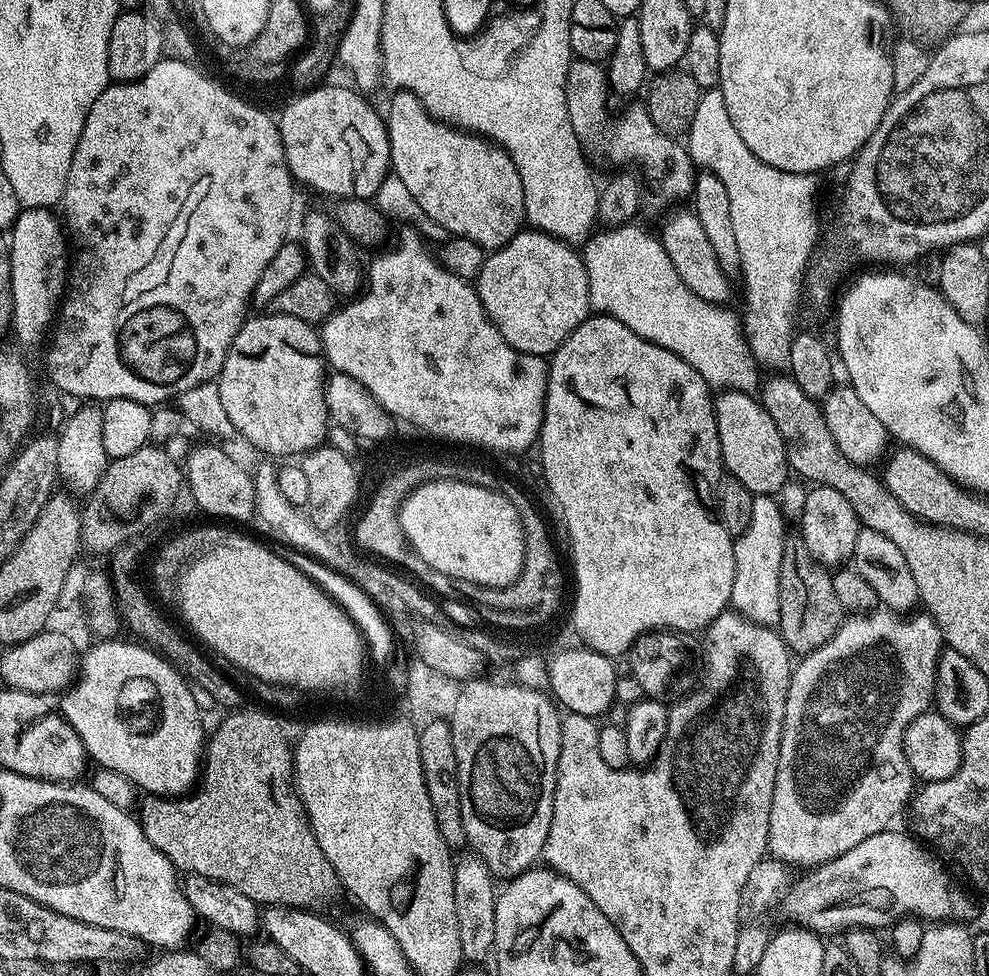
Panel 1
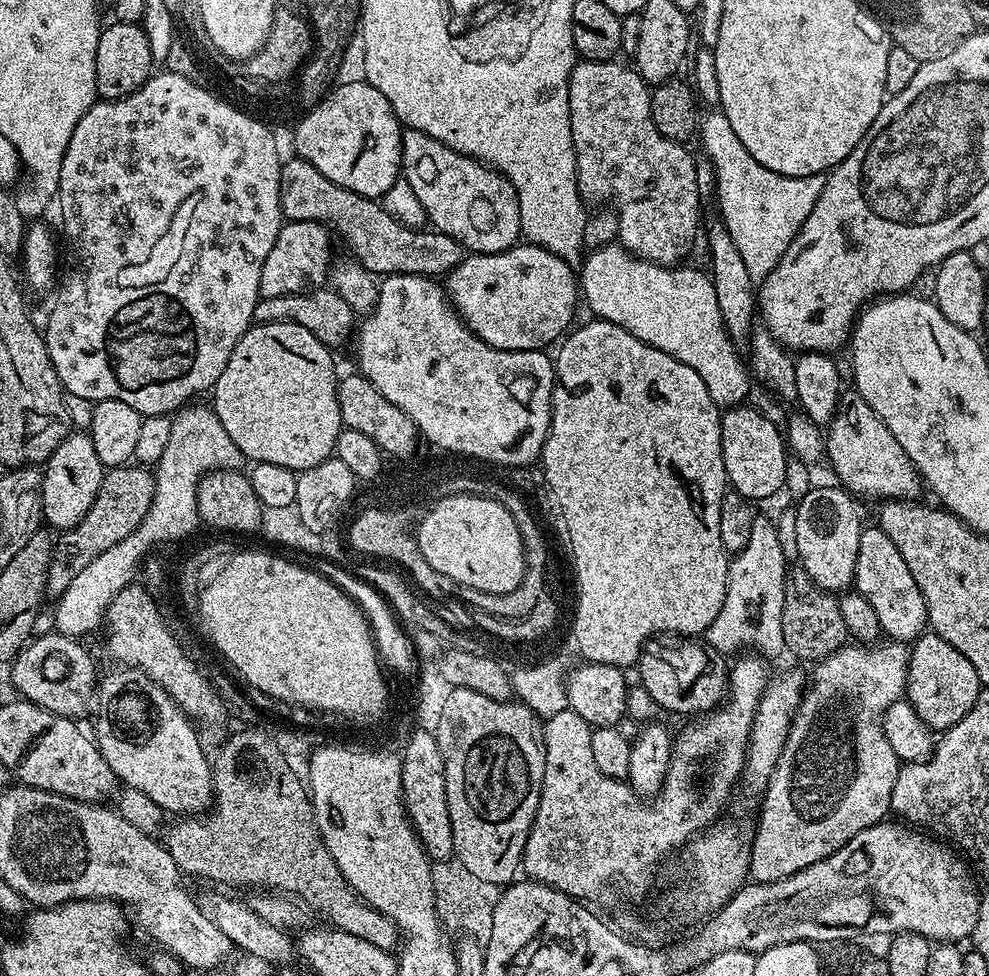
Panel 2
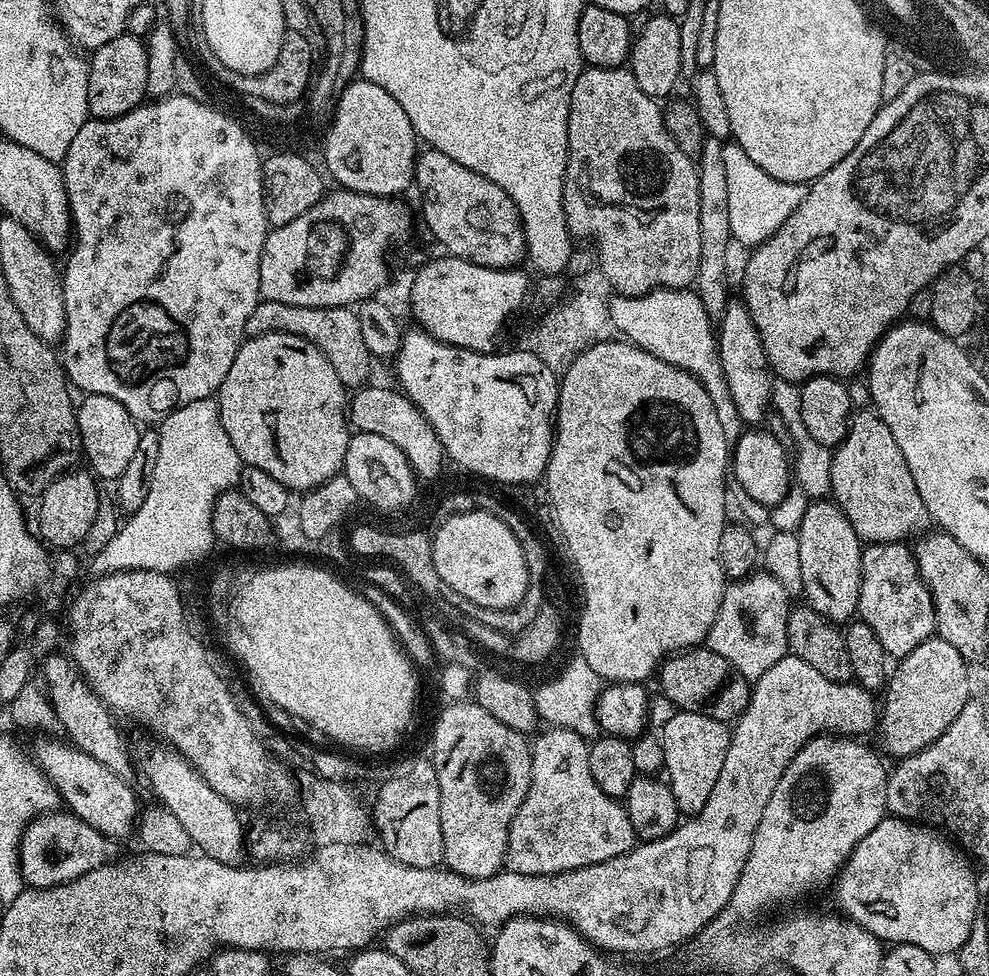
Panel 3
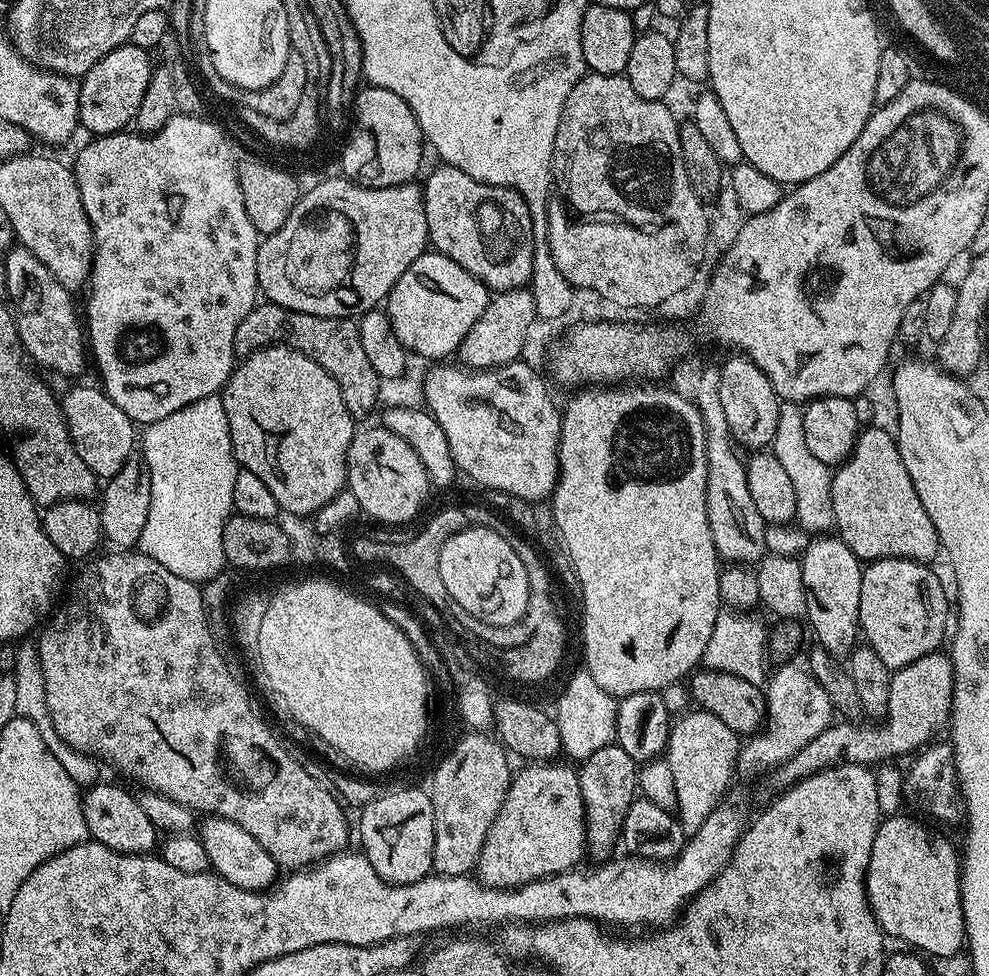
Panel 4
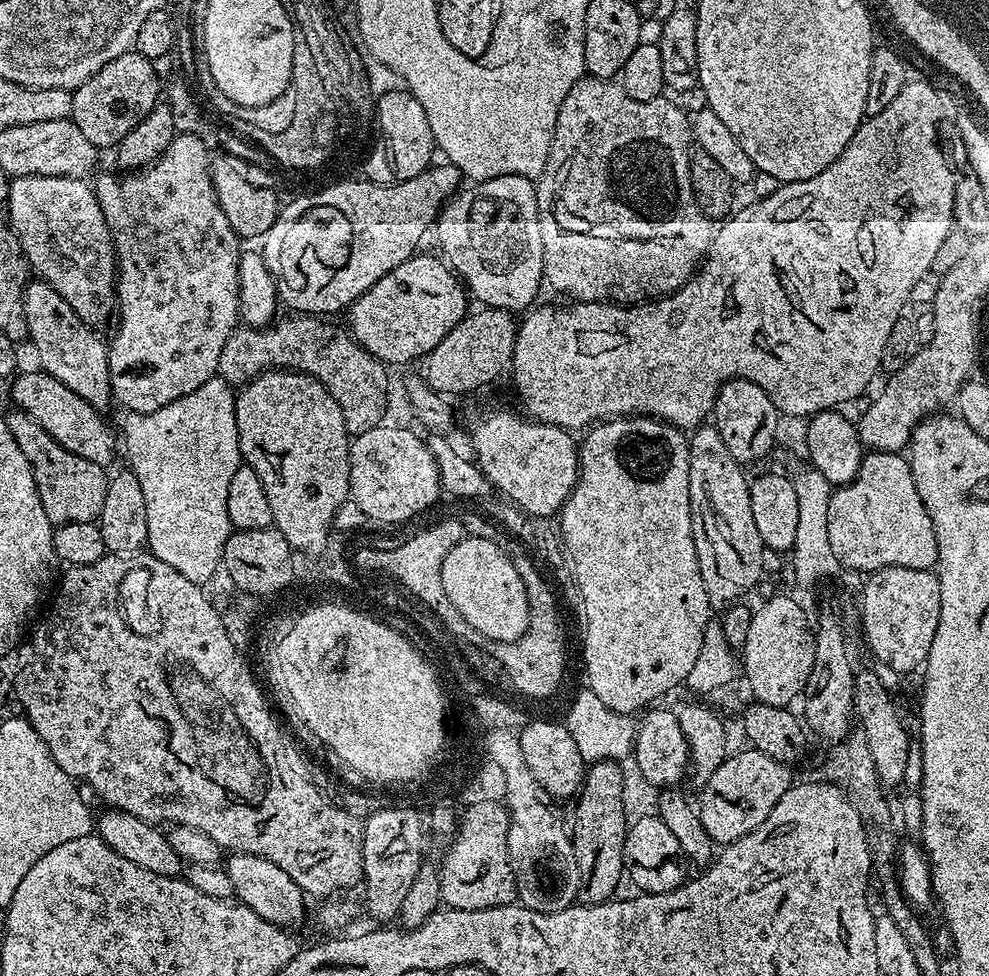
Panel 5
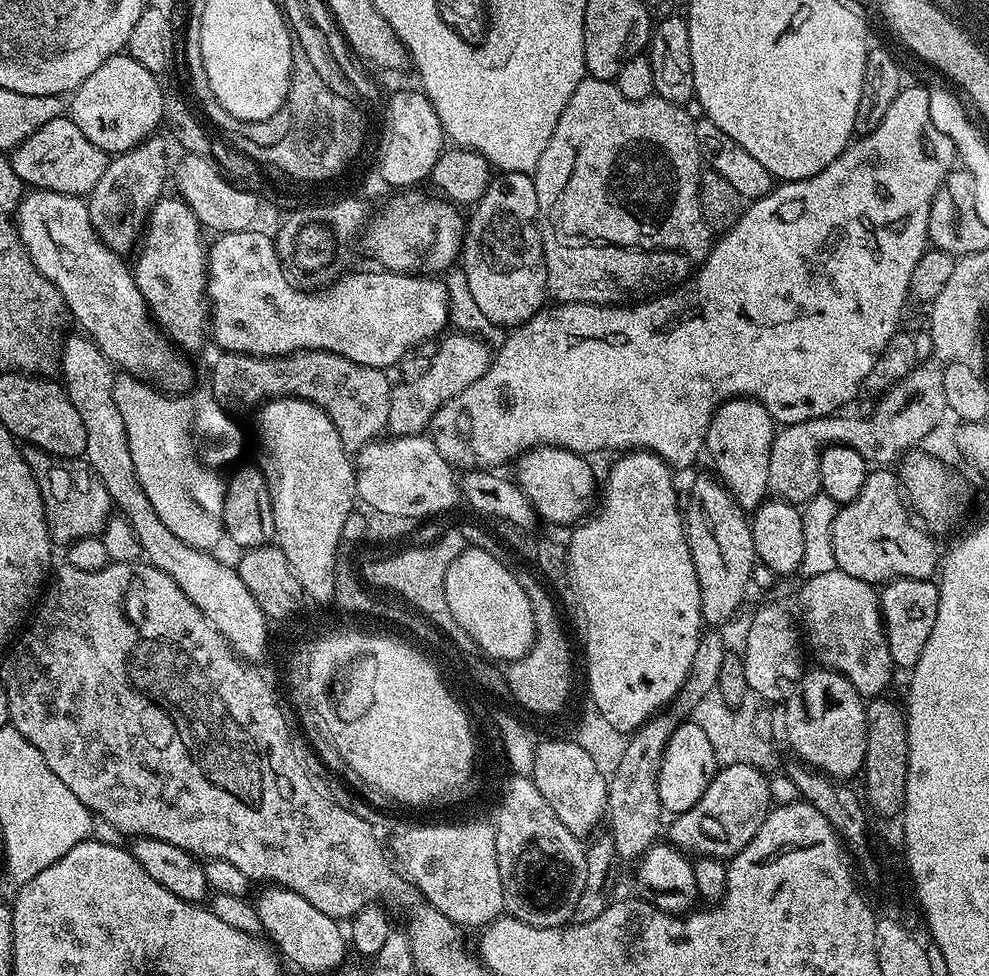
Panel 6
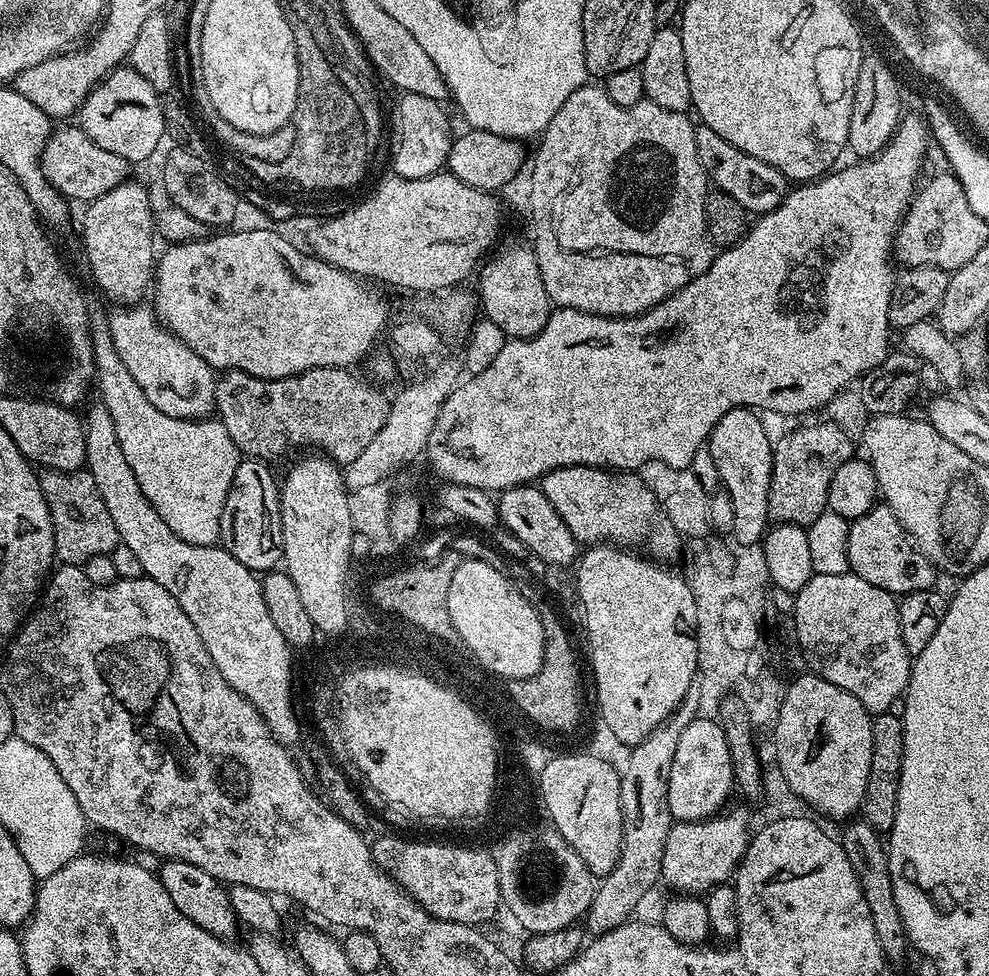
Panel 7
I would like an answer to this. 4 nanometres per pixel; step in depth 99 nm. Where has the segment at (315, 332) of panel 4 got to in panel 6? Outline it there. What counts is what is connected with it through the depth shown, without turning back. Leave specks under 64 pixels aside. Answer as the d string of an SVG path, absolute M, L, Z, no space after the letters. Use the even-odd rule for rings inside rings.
M310 350L309 352L292 352L289 356L251 356L241 352L221 351L220 357L212 364L212 384L210 391L219 404L227 405L228 392L236 400L244 404L259 406L265 400L275 400L278 396L297 396L303 400L312 400L326 415L338 430L345 448L359 450L371 444L387 429L387 419L390 416L390 402L393 381L388 381L389 373L383 368L362 366L358 362L350 362L350 358L342 358L342 354Z

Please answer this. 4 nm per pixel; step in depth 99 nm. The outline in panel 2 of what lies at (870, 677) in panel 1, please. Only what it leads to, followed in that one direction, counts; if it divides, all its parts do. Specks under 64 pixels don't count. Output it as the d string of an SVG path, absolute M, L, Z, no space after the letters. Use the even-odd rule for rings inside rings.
M885 639L883 642L875 644L852 642L819 661L813 667L816 669L813 670L812 676L810 672L810 683L800 700L800 705L796 708L796 716L792 720L792 725L788 728L788 737L784 743L782 754L778 758L778 766L768 779L768 789L762 797L764 805L760 808L760 825L755 825L754 828L752 857L748 867L751 879L755 883L769 884L770 882L778 882L782 878L798 874L798 870L806 870L806 866L810 866L814 862L822 862L830 854L834 854L842 846L846 846L846 842L850 842L850 838L854 838L854 834L881 823L887 817L884 815L889 815L892 807L892 795L894 794L894 778L898 778L902 761L899 756L894 754L894 746L890 746L890 742L884 733L883 723L880 723L880 721L883 721L885 712L905 695L908 687L909 655L909 649L903 643L895 640Z

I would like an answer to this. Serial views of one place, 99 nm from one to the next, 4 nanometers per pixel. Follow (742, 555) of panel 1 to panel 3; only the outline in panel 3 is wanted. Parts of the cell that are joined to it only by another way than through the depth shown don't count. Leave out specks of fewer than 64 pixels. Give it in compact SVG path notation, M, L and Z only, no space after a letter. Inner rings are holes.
M757 570L752 575L742 578L741 580L731 581L725 587L722 606L718 606L718 614L714 618L714 626L710 626L706 646L714 650L714 654L719 654L721 658L726 658L738 674L742 674L749 682L755 682L774 666L783 656L789 655L787 644L787 620L790 611L790 593L787 592L778 582L777 578L765 570Z

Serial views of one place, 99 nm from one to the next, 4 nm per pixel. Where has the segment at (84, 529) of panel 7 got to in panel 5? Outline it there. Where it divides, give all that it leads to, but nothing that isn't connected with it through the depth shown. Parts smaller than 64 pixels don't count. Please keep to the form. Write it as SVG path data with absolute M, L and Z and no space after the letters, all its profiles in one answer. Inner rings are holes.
M12 410L6 416L10 426L10 434L14 434L14 442L18 442L18 450L26 454L26 462L30 462L30 470L34 474L34 486L38 486L38 498L42 498L42 510L46 510L46 518L50 518L53 526L68 523L90 523L99 521L102 504L106 499L109 473L101 465L86 462L86 458L78 458L78 454L70 454L38 422L34 422L25 412Z

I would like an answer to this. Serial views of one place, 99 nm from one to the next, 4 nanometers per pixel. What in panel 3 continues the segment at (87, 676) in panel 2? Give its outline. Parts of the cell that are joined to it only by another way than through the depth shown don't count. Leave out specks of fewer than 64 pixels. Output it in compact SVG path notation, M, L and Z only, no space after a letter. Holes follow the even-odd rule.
M51 654L43 657L44 680L42 679L42 684L46 689L49 702L57 712L58 722L61 723L63 731L68 732L67 739L80 751L90 754L90 758L102 762L106 770L118 774L122 782L135 785L136 776L138 780L138 768L137 765L136 768L132 765L132 756L128 753L119 730L116 729L115 722L117 721L113 713L94 694L94 690L85 682L83 674L77 670L71 659L64 654L58 655Z

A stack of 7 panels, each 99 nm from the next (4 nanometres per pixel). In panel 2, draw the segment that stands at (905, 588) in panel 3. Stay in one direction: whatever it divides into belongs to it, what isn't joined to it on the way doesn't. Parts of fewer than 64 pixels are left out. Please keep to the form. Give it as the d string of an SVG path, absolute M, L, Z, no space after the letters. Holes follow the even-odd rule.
M865 527L860 534L855 591L866 597L870 606L874 606L881 633L887 639L897 642L915 641L928 628L928 611L922 590L918 590L918 582L914 582L910 566L906 566L902 554L898 554L898 546L890 542L890 538L880 527L871 527Z

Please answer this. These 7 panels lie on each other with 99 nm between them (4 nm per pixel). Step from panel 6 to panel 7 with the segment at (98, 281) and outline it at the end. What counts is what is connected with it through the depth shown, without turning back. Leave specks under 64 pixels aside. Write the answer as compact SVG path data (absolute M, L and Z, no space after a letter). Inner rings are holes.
M121 307L109 315L108 325L118 358L157 410L183 420L203 420L215 413L217 373L186 342L163 327L151 307Z

